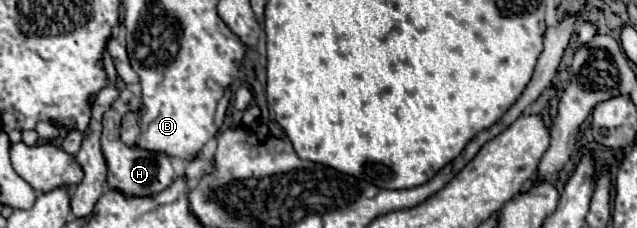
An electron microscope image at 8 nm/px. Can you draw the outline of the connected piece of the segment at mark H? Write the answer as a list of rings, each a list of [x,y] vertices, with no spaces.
[[[123,89],[111,109],[103,115],[103,135],[101,135],[101,149],[107,161],[107,185],[115,191],[121,191],[127,197],[153,197],[165,191],[173,183],[173,167],[171,159],[163,153],[149,153],[137,147],[127,147],[119,141],[119,123],[121,117],[129,109],[139,109],[139,97],[135,97],[129,89]]]

